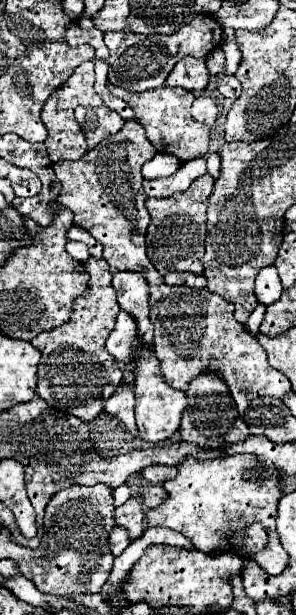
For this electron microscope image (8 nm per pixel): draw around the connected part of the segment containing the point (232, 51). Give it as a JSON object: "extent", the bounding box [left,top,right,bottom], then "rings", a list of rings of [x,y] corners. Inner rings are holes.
{"extent":[221,28,241,74],"rings":[[[223,28],[223,42],[221,42],[221,48],[225,52],[225,58],[227,58],[227,64],[225,64],[225,72],[227,74],[235,74],[237,68],[239,68],[239,62],[241,62],[241,56],[239,56],[239,46],[235,44],[235,30],[233,28]]]}

